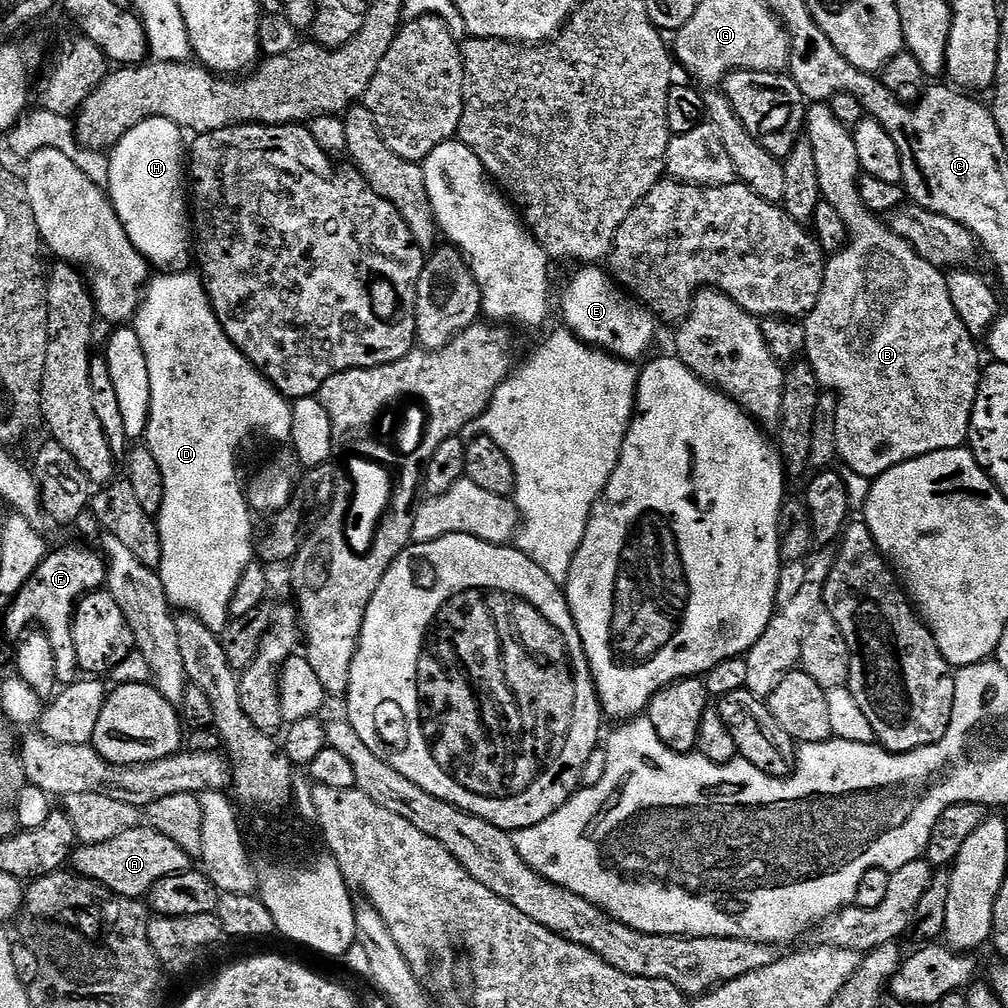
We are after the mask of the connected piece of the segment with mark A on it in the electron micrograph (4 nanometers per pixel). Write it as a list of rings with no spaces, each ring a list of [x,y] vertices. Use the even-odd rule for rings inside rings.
[[[137,826],[110,838],[105,844],[81,847],[75,853],[75,871],[117,896],[144,898],[160,879],[187,872],[193,867],[191,858],[174,841],[169,833],[157,831],[152,826]]]

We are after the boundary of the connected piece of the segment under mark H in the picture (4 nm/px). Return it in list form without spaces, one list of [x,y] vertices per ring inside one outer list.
[[[150,118],[149,120],[143,120],[138,122],[138,126],[134,126],[129,130],[126,135],[117,142],[115,148],[111,149],[110,155],[112,156],[108,160],[108,184],[106,183],[106,191],[108,196],[112,201],[112,205],[117,212],[121,222],[125,226],[126,234],[129,235],[130,242],[133,246],[144,256],[145,260],[149,265],[155,266],[157,264],[157,269],[168,270],[176,264],[179,260],[184,260],[193,251],[194,244],[190,237],[193,235],[194,228],[190,223],[190,204],[186,199],[186,140],[184,144],[185,133],[182,129],[176,125],[174,122],[170,122],[166,118]]]

